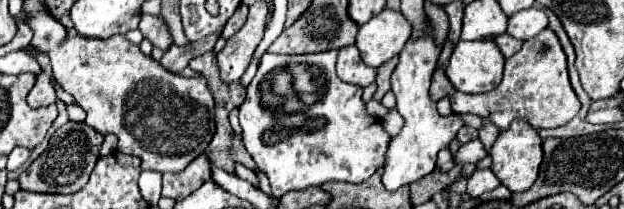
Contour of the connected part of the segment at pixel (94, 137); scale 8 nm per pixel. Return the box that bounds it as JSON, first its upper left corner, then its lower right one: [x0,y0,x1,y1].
[19,123,103,193]

